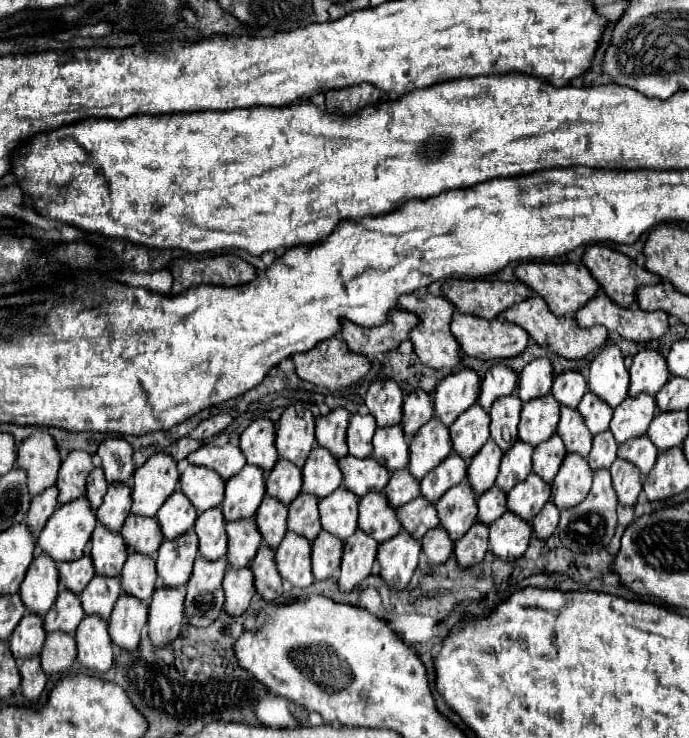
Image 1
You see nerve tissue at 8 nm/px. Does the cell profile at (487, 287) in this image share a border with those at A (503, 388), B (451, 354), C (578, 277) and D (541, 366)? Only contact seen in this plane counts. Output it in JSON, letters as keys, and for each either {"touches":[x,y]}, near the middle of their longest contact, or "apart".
{"A":"apart","B":{"touches":[450,301]},"C":{"touches":[527,286]},"D":"apart"}

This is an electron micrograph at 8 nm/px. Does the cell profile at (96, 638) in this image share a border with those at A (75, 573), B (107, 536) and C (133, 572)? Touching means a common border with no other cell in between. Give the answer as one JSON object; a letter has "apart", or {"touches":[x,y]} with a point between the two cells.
{"A":"apart","B":"apart","C":"apart"}

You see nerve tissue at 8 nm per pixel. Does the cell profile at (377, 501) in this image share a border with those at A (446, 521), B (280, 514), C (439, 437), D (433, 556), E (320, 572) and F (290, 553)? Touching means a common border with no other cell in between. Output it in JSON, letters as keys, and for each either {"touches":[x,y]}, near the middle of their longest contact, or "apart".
{"A":"apart","B":"apart","C":"apart","D":"apart","E":"apart","F":"apart"}

